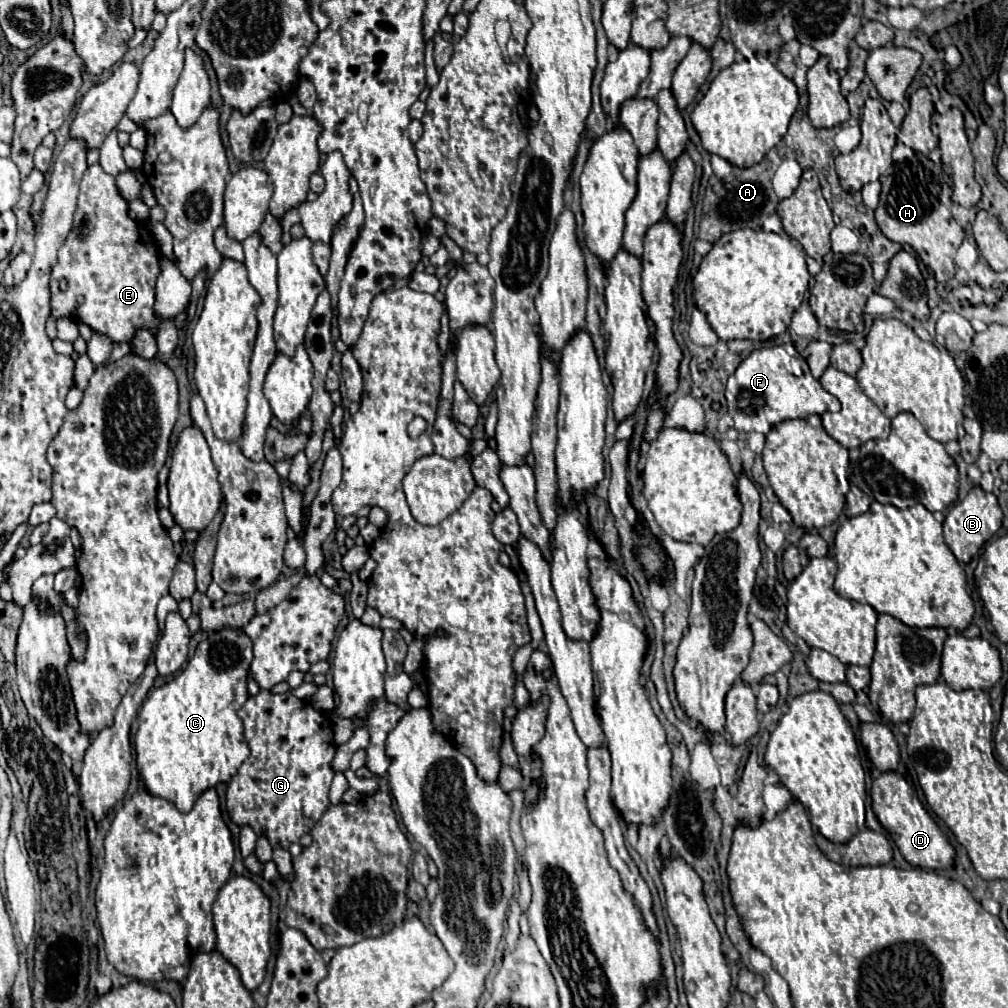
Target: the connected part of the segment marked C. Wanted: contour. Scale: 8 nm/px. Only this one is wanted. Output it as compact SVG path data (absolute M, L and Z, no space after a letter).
M222 629L210 633L200 641L188 667L180 671L172 681L154 689L142 703L138 713L138 733L134 737L136 769L144 779L144 787L150 795L174 803L182 813L188 813L196 799L218 783L228 783L244 759L250 755L248 743L242 737L242 721L238 709L248 699L246 675L252 663L252 641L248 635L236 629Z

